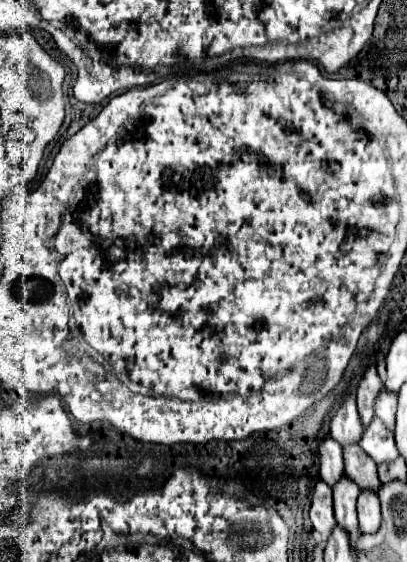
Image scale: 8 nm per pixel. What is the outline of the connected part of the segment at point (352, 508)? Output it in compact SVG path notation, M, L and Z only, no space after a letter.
M340 478L340 482L336 482L336 486L332 490L334 490L336 522L346 528L350 542L354 546L360 536L360 528L358 528L358 520L356 520L356 498L360 494L360 488L352 486L352 482L348 482L348 478Z

